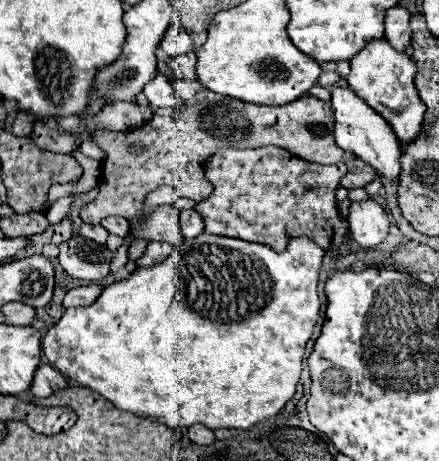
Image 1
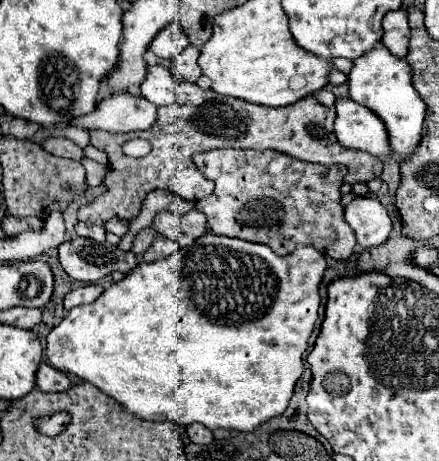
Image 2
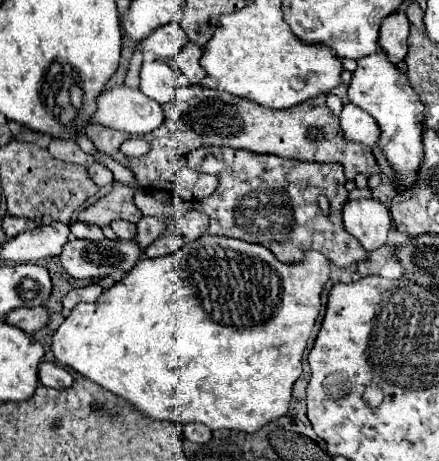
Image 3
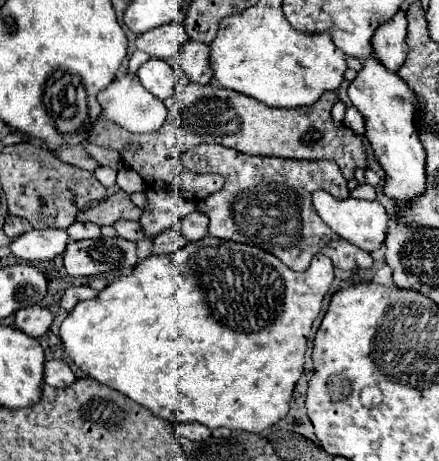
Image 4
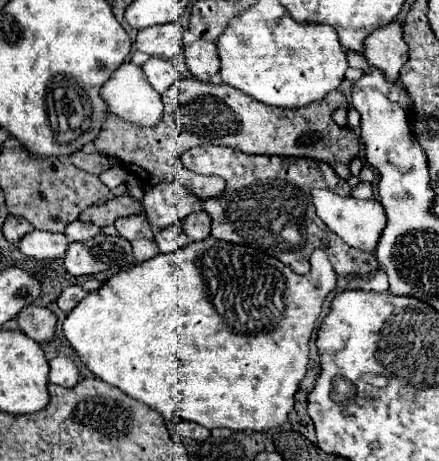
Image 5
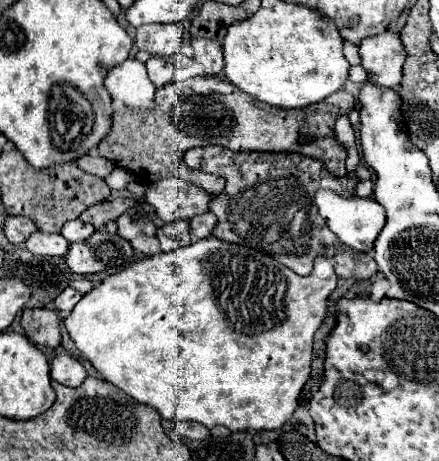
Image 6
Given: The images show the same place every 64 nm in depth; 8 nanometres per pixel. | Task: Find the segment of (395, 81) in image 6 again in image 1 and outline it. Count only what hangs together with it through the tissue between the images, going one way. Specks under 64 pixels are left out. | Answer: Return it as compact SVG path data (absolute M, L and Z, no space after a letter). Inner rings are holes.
M394 6L386 12L386 34L384 38L396 48L404 50L410 44L410 10Z

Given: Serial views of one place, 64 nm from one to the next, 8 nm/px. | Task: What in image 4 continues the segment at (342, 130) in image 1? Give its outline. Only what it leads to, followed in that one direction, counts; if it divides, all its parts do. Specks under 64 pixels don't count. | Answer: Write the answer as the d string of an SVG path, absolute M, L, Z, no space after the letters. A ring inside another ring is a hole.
M354 106L346 108L346 114L344 114L344 126L350 128L350 130L352 130L354 134L358 134L358 136L364 136L364 132L366 132L364 116L362 116Z

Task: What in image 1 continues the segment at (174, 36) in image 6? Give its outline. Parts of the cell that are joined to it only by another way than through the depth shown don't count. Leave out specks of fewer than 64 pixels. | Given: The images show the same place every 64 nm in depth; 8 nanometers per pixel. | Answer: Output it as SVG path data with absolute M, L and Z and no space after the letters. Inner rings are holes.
M172 22L160 42L160 50L164 50L168 56L182 56L186 52L192 52L194 44L192 44L188 32L182 28L182 24Z

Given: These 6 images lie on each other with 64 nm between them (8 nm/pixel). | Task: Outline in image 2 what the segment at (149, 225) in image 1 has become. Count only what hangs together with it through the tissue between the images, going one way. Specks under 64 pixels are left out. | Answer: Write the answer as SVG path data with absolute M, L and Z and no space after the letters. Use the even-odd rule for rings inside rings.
M166 210L157 213L152 227L158 232L158 236L164 236L170 240L174 240L174 242L178 242L182 238L181 235L183 235L180 228L180 216Z

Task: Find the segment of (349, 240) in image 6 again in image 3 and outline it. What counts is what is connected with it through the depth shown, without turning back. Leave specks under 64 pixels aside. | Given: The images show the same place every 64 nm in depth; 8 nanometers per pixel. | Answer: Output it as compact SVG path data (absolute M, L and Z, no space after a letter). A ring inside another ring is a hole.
M352 200L344 204L342 218L346 230L358 238L364 250L376 250L386 244L386 236L390 232L390 214L388 208L374 200Z

